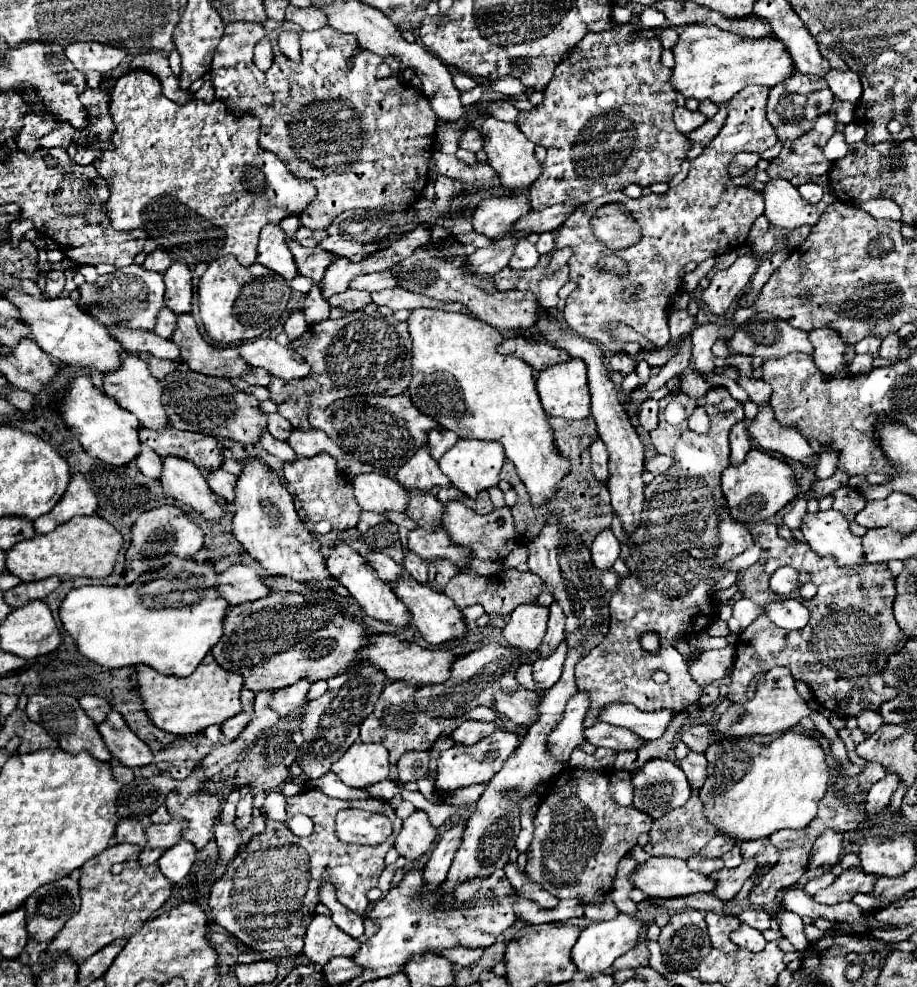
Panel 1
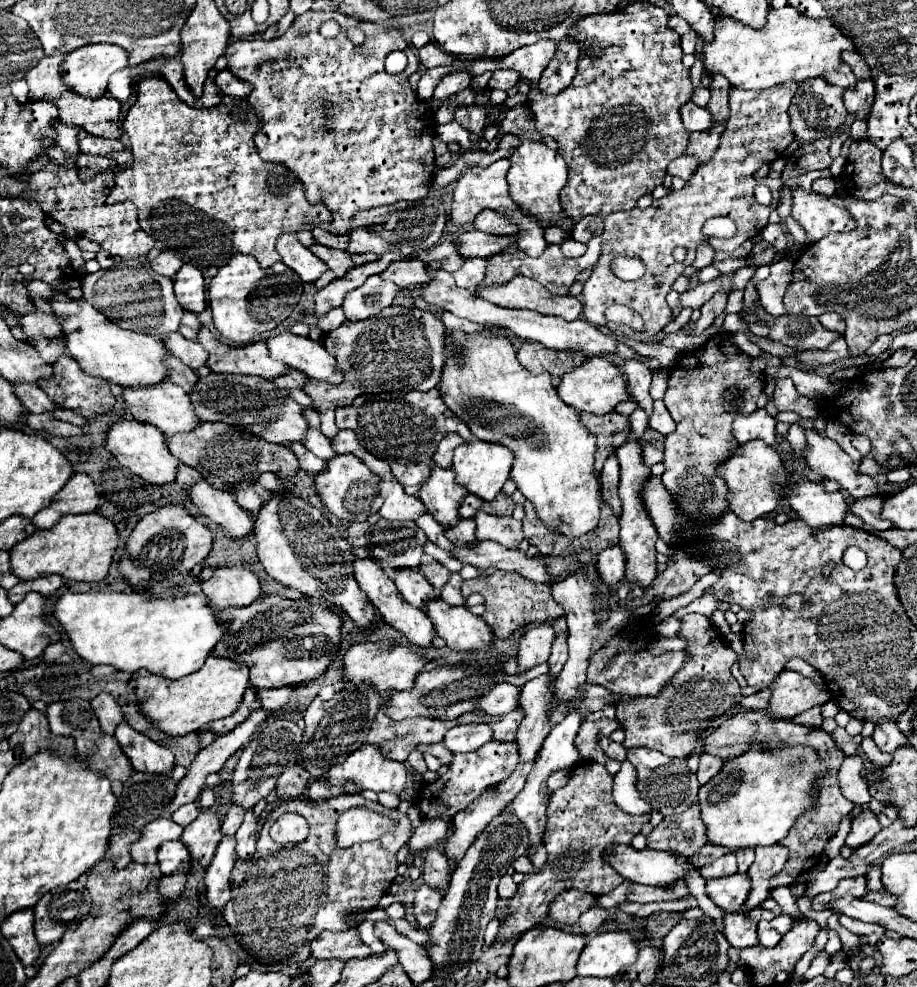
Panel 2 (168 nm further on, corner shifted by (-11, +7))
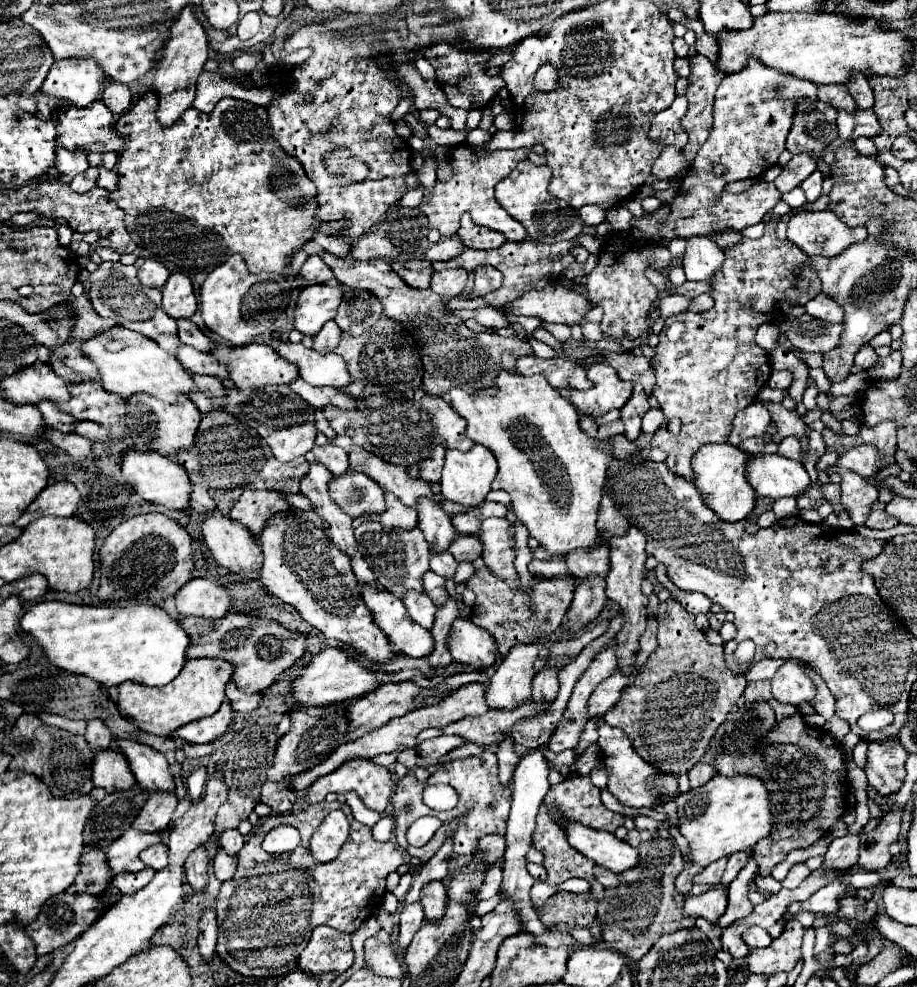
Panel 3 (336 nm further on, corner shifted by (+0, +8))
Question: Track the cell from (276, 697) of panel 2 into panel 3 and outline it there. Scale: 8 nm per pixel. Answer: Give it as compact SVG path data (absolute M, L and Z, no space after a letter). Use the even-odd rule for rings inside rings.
M232 681L226 685L226 699L230 701L232 709L240 711L240 713L248 713L248 711L260 707L260 703L262 703L262 695L260 693L248 695L248 693L240 691L236 685L232 685Z

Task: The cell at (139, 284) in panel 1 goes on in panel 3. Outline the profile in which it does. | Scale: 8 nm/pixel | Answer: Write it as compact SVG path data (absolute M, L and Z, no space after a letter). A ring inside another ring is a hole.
M102 263L96 271L90 273L88 283L90 283L90 289L86 291L86 295L100 317L114 319L120 327L138 331L138 333L154 339L170 355L176 353L176 349L180 345L180 339L176 333L176 319L172 319L170 315L166 315L162 311L160 289L144 287L142 283L138 283L136 273L132 271L132 275L130 275L130 269L120 263Z

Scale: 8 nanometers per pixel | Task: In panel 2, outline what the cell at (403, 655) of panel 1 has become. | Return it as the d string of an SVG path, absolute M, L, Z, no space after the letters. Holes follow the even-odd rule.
M363 642L351 646L343 656L343 684L369 684L379 694L387 690L409 690L425 664L425 658L417 656L405 646L389 646L387 642Z

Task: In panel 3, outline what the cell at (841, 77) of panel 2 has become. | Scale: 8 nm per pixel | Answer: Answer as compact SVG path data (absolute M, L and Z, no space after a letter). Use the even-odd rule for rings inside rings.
M834 83L834 85L818 85L818 99L824 103L830 103L836 109L844 111L856 111L856 101L848 93L846 85Z

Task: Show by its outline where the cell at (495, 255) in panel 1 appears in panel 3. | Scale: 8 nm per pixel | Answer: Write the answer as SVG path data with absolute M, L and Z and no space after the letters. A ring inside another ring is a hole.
M444 269L444 271L434 271L432 275L432 291L442 295L442 297L456 297L464 291L466 287L468 273L464 269Z

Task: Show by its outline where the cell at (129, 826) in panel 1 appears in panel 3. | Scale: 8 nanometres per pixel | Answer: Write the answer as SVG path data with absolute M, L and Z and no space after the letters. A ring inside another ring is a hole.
M88 847L80 859L80 873L76 877L76 891L100 895L112 881L112 871L106 861L106 853L100 847Z

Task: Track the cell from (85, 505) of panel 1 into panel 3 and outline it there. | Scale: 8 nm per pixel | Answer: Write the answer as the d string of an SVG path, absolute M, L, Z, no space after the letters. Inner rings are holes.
M56 481L46 489L42 489L42 493L30 503L30 507L14 525L24 529L30 521L44 515L72 517L78 507L78 501L80 501L80 493L70 481Z

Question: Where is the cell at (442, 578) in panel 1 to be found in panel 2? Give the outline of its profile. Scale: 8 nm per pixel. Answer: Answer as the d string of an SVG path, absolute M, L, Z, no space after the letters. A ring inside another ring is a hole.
M455 572L451 578L449 578L449 582L445 584L445 588L441 590L441 594L439 594L439 598L441 600L445 600L447 604L453 604L453 606L463 606L465 604L465 598L463 598L463 594L461 594L461 576Z

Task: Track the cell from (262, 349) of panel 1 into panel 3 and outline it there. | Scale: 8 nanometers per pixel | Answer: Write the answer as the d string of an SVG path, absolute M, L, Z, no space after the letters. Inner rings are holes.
M280 343L276 347L276 353L294 363L298 367L300 377L316 387L346 387L350 383L350 375L346 369L346 363L340 355L328 353L320 355L318 351L304 347L302 343Z

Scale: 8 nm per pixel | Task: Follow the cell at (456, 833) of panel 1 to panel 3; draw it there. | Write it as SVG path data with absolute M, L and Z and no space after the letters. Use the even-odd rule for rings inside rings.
M408 903L402 907L400 911L400 933L398 933L398 947L404 951L414 933L420 929L420 925L424 923L424 909L420 903Z

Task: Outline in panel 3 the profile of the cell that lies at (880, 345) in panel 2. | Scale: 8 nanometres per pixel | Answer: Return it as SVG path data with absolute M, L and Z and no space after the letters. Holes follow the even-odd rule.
M864 345L864 347L856 353L854 363L856 363L858 367L862 367L862 369L868 369L868 367L872 367L872 365L874 365L874 361L876 361L876 359L878 359L878 355L876 355L874 347L872 347L872 345Z

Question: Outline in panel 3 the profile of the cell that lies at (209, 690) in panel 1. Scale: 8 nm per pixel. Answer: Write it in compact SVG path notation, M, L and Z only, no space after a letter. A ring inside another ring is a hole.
M188 659L180 675L164 687L146 687L142 683L124 681L118 687L120 689L120 697L118 697L120 713L124 717L134 719L134 723L142 731L168 737L178 727L198 721L202 717L208 717L218 711L218 707L226 699L224 689L228 681L232 679L232 671L234 667L230 667L230 663L222 659Z

